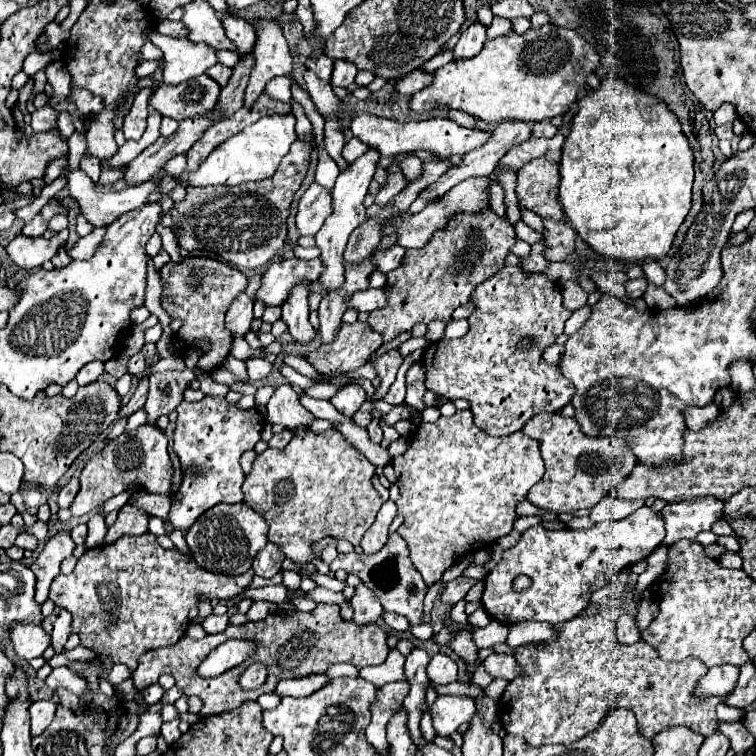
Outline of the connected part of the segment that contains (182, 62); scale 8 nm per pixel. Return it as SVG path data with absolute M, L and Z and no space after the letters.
M158 32L149 34L148 40L164 52L164 82L170 86L192 80L218 62L214 48L206 44L192 44L186 38L162 36Z

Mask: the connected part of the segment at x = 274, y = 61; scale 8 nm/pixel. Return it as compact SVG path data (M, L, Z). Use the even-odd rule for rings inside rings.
M256 18L250 20L256 28L256 46L254 46L254 72L250 72L250 82L246 88L244 106L254 104L262 94L268 80L276 76L286 76L292 72L292 56L288 52L288 42L284 38L282 26L274 18Z

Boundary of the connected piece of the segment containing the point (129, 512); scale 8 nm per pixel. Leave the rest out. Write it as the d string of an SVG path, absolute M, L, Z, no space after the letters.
M126 504L120 514L118 520L112 528L108 528L106 534L106 544L114 544L118 538L122 538L124 534L134 534L140 536L148 532L148 514L142 508L136 508L132 504Z

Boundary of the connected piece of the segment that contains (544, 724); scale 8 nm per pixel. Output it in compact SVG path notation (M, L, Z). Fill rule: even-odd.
M618 608L590 614L586 618L576 616L566 624L556 624L556 636L546 642L530 642L514 650L516 662L522 668L522 676L508 682L502 698L498 700L498 714L502 726L512 736L522 736L530 746L546 744L574 744L588 732L592 732L600 718L612 708L628 708L636 714L638 728L644 738L652 740L658 732L674 726L688 726L702 736L718 732L716 706L726 700L726 696L710 696L710 700L694 700L694 684L708 672L708 668L698 658L686 658L682 662L664 662L658 650L638 640L632 646L624 646L616 638L616 623L622 614Z

